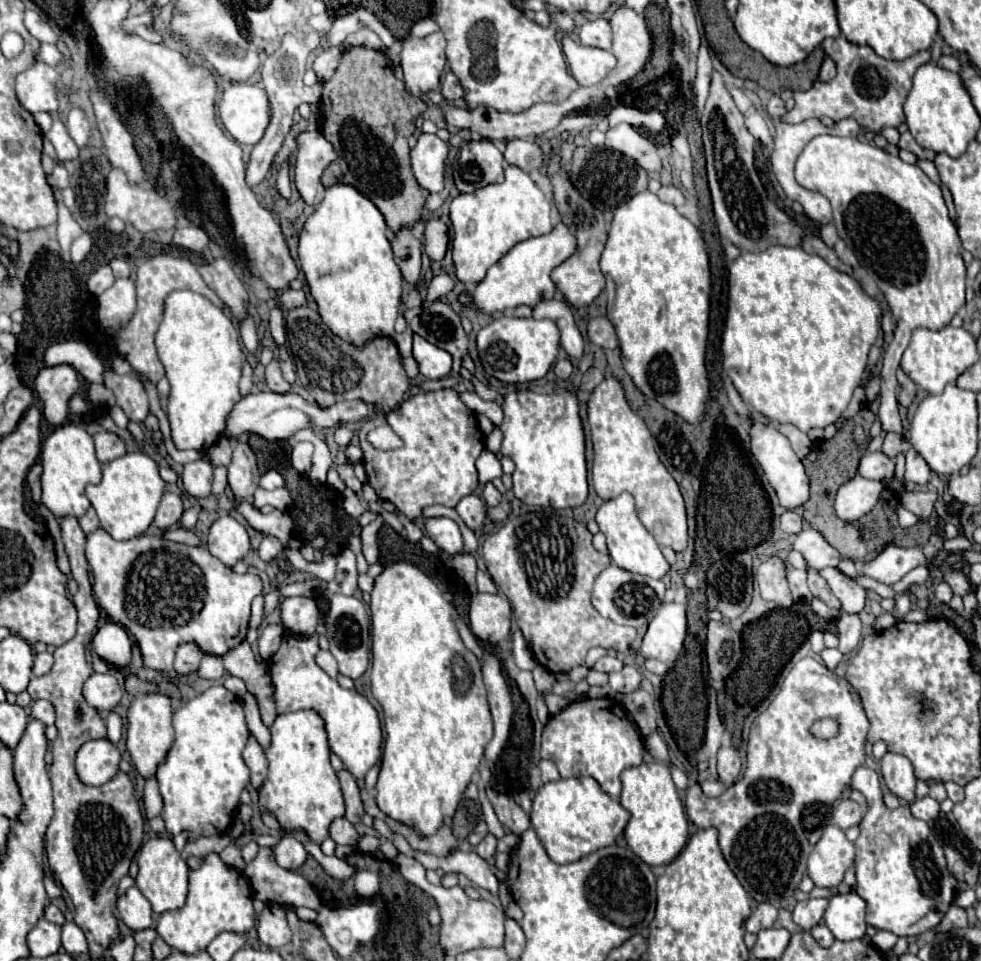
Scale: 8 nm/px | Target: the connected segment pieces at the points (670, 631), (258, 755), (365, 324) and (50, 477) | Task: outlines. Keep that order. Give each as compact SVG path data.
M675 602L663 604L663 608L649 622L639 652L643 658L655 658L673 666L679 652L683 650L685 632L687 632L685 606Z
M249 736L249 742L243 750L243 760L245 760L247 768L251 770L251 786L255 790L259 790L267 778L267 758L263 754L263 748L257 744L257 740L253 736Z
M333 184L325 188L325 196L321 204L307 218L299 236L299 262L305 272L309 292L319 304L319 314L323 322L333 330L333 334L341 336L343 340L355 346L363 346L367 340L379 334L383 336L395 334L393 326L399 312L403 278L393 260L386 231L387 224L383 214L353 184Z
M63 424L53 430L43 442L41 448L41 466L43 466L43 504L53 512L53 516L83 516L89 510L89 500L85 496L87 484L99 484L101 480L101 462L95 456L93 436L75 424Z

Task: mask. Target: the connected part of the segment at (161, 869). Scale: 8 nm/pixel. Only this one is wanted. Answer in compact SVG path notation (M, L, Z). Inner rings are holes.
M155 836L151 840L147 840L139 852L137 858L139 864L139 874L135 878L137 888L141 890L141 894L151 902L153 912L161 914L165 910L173 910L173 908L181 908L185 904L187 898L187 876L189 876L189 866L187 862L181 858L181 852L175 848L171 838L163 838L163 836Z

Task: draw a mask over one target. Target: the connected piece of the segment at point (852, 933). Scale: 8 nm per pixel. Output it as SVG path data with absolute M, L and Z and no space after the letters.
M855 892L835 894L823 918L837 940L847 942L865 936L865 900Z

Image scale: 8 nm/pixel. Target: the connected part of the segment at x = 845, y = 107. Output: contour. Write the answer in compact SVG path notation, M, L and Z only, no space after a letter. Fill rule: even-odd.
M845 36L827 38L823 42L825 52L837 64L837 76L829 82L815 82L805 92L795 92L795 108L789 110L783 120L797 124L807 118L823 118L829 116L833 120L855 118L859 126L865 130L865 138L873 138L887 126L901 126L905 122L903 102L911 90L911 78L921 64L931 60L931 54L919 52L903 62L881 58L871 46L853 44Z

